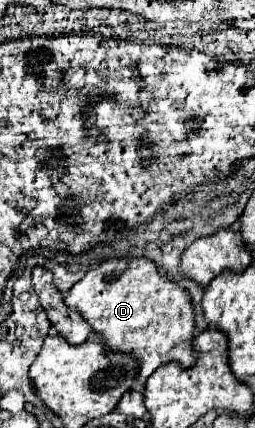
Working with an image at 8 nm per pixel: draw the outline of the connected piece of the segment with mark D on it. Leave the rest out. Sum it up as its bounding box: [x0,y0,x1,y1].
[64,258,196,384]

